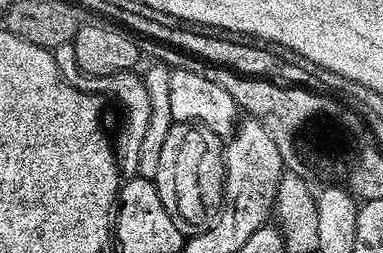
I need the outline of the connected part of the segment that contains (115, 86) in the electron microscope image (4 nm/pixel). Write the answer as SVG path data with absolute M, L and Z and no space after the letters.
M71 42L65 45L57 45L53 49L53 54L57 61L57 69L61 69L65 81L69 81L69 85L73 85L78 91L93 91L96 95L104 97L112 95L123 106L123 119L127 124L124 125L123 132L119 135L119 143L117 139L114 144L115 164L119 166L120 176L138 176L141 141L145 141L145 137L152 134L153 131L153 128L151 128L153 120L149 89L143 83L143 75L135 71L122 71L121 73L113 73L109 77L93 77L93 73L85 73L85 69L81 69L81 65L77 65L77 57L73 53Z

